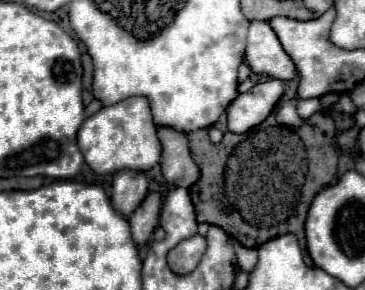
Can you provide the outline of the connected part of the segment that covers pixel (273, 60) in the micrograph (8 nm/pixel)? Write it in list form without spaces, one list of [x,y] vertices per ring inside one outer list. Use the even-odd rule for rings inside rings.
[[[251,21],[245,61],[257,75],[269,75],[283,81],[289,81],[295,75],[295,63],[283,51],[275,31],[267,21]]]

